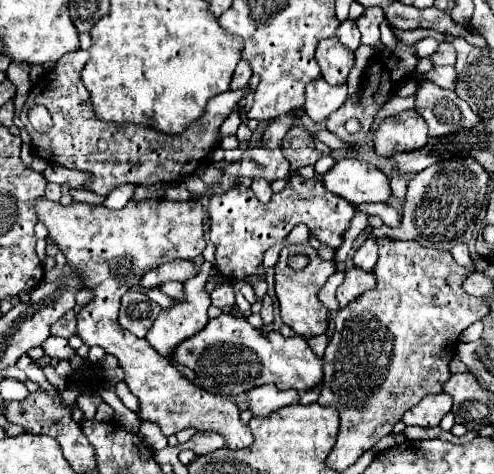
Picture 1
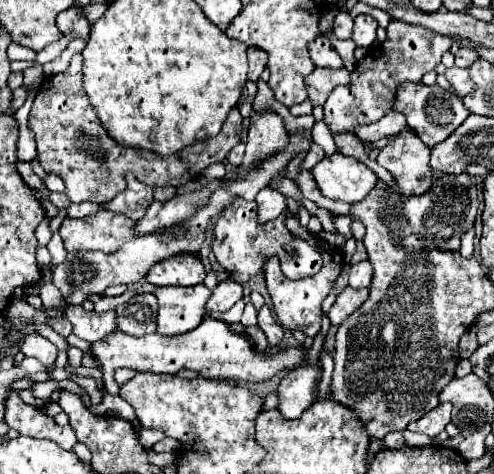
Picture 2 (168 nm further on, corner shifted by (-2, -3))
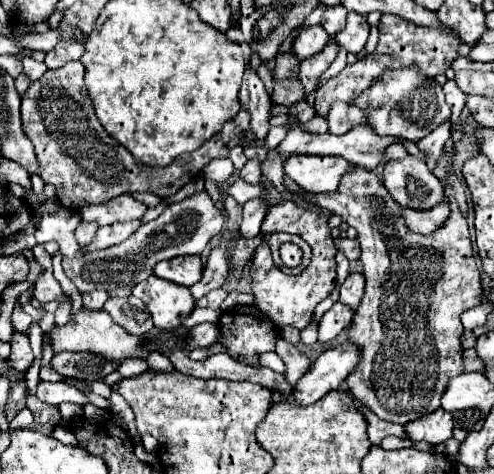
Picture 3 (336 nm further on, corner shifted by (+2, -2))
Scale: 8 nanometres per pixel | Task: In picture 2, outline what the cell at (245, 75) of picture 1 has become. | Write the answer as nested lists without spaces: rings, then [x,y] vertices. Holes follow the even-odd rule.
[[[248,47],[248,61],[250,61],[250,71],[248,77],[252,81],[258,81],[264,67],[266,67],[266,51],[258,49],[258,47]]]

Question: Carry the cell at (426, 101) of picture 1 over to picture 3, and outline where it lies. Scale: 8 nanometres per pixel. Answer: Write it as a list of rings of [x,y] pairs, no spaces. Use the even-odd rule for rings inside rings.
[[[386,70],[382,78],[364,94],[354,98],[354,104],[370,114],[370,124],[380,136],[402,136],[412,142],[428,136],[434,128],[450,118],[450,106],[444,100],[442,86],[434,78],[422,78],[418,70]]]

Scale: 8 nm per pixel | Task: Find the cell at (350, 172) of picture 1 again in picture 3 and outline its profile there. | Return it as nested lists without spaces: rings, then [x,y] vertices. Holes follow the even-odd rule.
[[[338,156],[326,158],[288,158],[284,162],[284,172],[296,184],[312,194],[332,194],[338,192],[340,180],[346,172],[350,172],[354,164],[346,162]]]

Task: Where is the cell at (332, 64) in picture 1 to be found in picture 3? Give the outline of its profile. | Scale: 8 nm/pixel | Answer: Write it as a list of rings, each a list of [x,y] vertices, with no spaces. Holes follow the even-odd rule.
[[[310,26],[310,28],[304,28],[294,44],[292,44],[292,50],[294,54],[298,54],[298,58],[310,58],[310,56],[316,56],[318,52],[322,52],[328,44],[328,34],[324,32],[322,26]]]

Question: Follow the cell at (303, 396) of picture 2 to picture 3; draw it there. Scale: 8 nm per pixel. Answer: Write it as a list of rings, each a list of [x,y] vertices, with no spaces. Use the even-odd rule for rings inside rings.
[[[348,342],[322,352],[318,360],[312,362],[310,370],[302,374],[302,378],[292,386],[294,402],[300,406],[308,406],[320,400],[330,390],[338,390],[338,386],[354,370],[358,360],[358,348]]]

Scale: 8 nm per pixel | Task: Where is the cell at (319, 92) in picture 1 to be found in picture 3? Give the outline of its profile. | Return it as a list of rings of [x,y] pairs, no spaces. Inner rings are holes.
[[[330,40],[326,50],[322,50],[322,54],[316,54],[314,58],[306,58],[302,62],[298,78],[300,78],[306,94],[312,94],[312,92],[318,90],[318,80],[320,80],[322,72],[326,72],[328,66],[334,62],[336,54],[338,54],[338,46]]]

